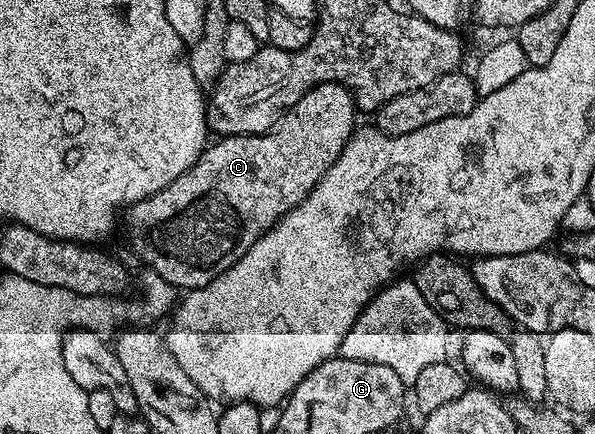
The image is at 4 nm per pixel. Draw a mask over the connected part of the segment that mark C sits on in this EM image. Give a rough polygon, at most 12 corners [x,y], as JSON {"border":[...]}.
{"border":[[319,83],[128,204],[144,266],[207,286],[299,205],[359,115]]}

